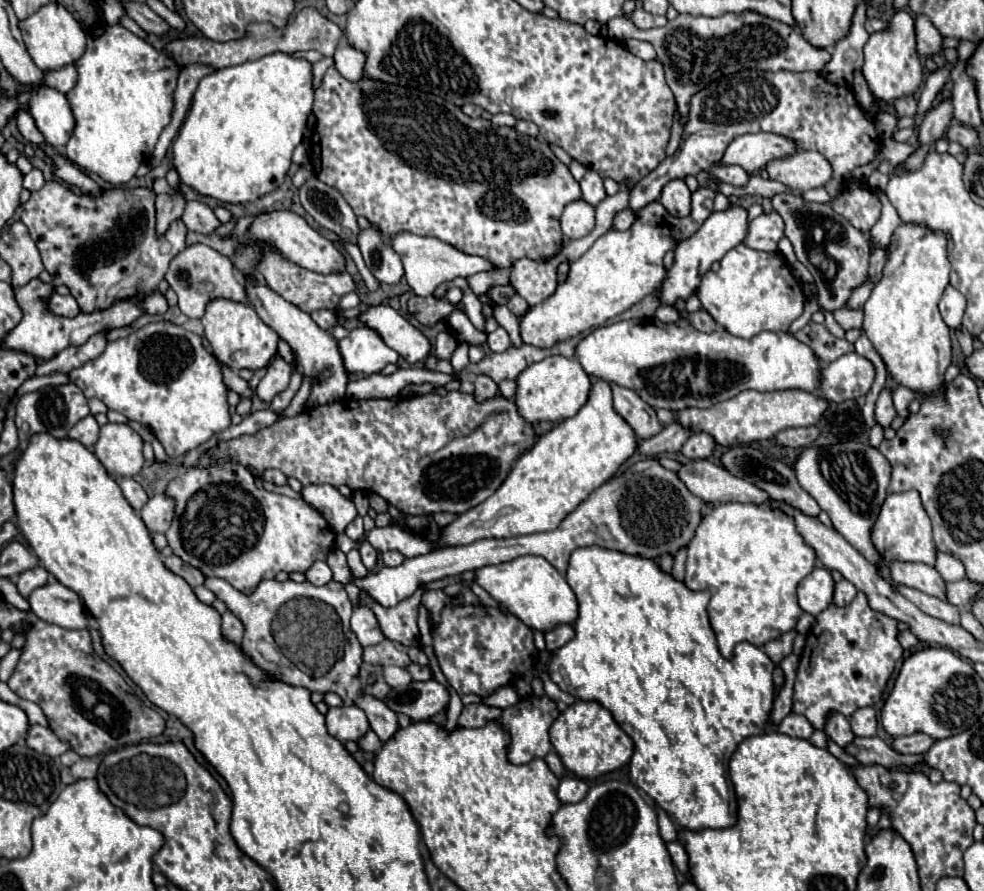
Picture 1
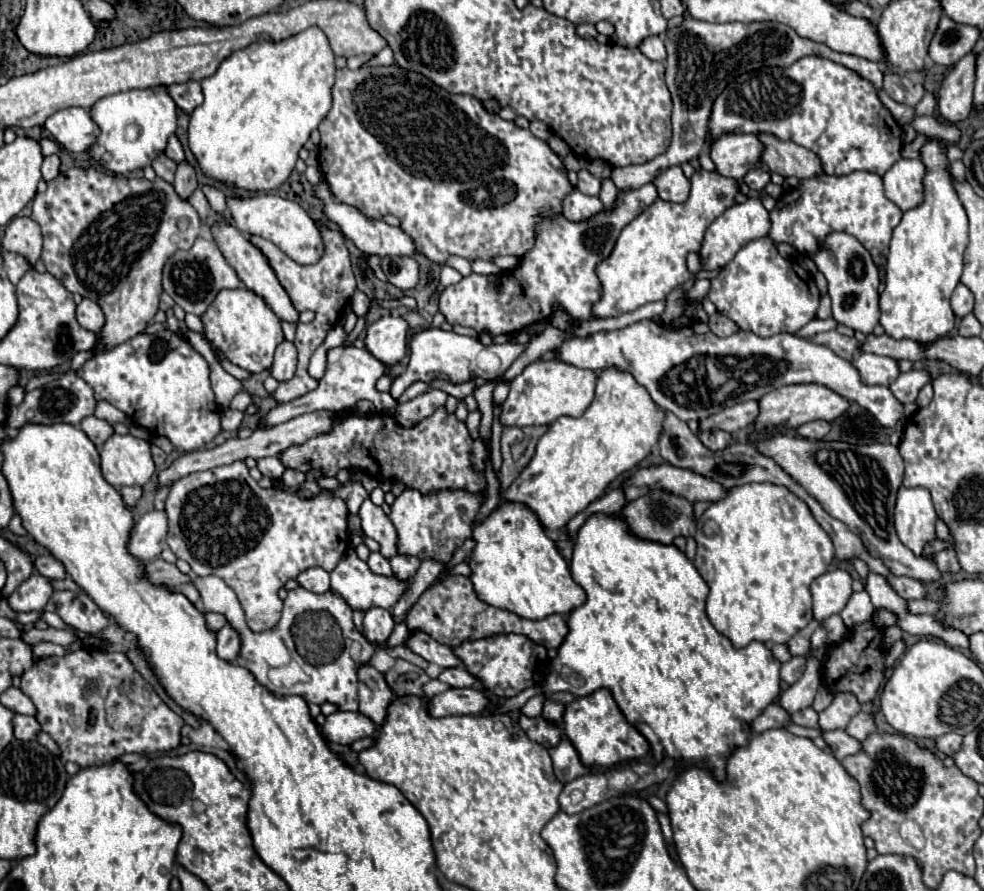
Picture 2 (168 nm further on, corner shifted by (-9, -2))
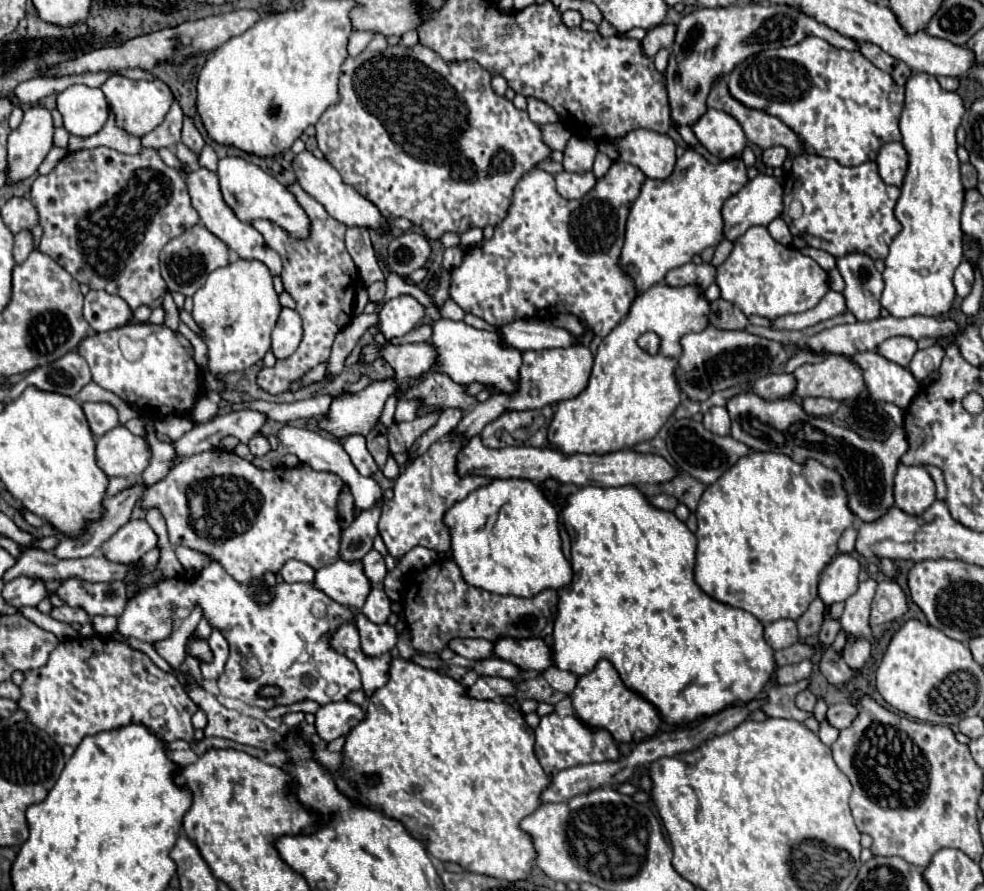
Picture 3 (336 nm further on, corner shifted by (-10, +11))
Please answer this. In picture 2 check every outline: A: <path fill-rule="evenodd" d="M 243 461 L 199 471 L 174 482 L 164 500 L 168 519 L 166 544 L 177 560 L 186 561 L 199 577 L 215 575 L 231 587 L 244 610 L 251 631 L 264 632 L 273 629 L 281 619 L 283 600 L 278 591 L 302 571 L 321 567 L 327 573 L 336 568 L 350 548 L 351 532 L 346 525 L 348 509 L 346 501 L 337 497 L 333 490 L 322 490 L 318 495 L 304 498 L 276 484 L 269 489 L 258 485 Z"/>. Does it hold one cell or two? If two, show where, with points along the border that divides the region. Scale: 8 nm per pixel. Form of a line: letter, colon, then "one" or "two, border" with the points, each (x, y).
A: one

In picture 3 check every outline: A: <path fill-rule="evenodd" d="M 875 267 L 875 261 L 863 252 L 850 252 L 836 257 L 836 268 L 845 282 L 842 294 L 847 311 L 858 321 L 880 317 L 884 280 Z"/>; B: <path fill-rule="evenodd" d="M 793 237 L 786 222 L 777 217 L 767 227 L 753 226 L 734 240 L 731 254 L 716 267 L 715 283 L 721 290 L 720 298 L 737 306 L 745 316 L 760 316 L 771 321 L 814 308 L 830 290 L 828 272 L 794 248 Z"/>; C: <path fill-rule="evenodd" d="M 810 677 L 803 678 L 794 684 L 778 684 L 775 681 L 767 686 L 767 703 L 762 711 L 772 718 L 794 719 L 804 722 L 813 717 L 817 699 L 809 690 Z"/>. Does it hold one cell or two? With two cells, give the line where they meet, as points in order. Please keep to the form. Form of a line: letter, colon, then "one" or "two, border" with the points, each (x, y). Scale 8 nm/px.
A: one
B: two, border (767, 227), (768, 232), (777, 241), (785, 245), (791, 245)
C: two, border (808, 689), (803, 689), (795, 697), (795, 704), (800, 709), (811, 712)

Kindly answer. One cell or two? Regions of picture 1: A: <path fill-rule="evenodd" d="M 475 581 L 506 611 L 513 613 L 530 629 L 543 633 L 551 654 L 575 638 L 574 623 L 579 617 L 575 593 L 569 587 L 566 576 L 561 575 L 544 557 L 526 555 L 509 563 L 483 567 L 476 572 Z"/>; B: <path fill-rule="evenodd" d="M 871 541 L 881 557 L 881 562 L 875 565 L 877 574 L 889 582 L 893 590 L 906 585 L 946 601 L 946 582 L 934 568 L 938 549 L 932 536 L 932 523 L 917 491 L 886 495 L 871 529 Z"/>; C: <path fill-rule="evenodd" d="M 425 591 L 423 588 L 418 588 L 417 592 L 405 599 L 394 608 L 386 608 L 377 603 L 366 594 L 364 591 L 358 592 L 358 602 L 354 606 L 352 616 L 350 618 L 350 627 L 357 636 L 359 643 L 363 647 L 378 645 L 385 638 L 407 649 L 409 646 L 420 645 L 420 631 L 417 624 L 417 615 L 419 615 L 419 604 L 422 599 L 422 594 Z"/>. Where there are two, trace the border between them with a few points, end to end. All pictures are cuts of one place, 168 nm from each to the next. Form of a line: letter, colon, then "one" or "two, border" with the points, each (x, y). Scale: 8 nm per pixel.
A: two, border (573, 626), (561, 624), (543, 633)
B: two, border (933, 567), (922, 562), (893, 561), (889, 565), (890, 577), (898, 585)
C: two, border (357, 605), (366, 606), (372, 612), (385, 637)

